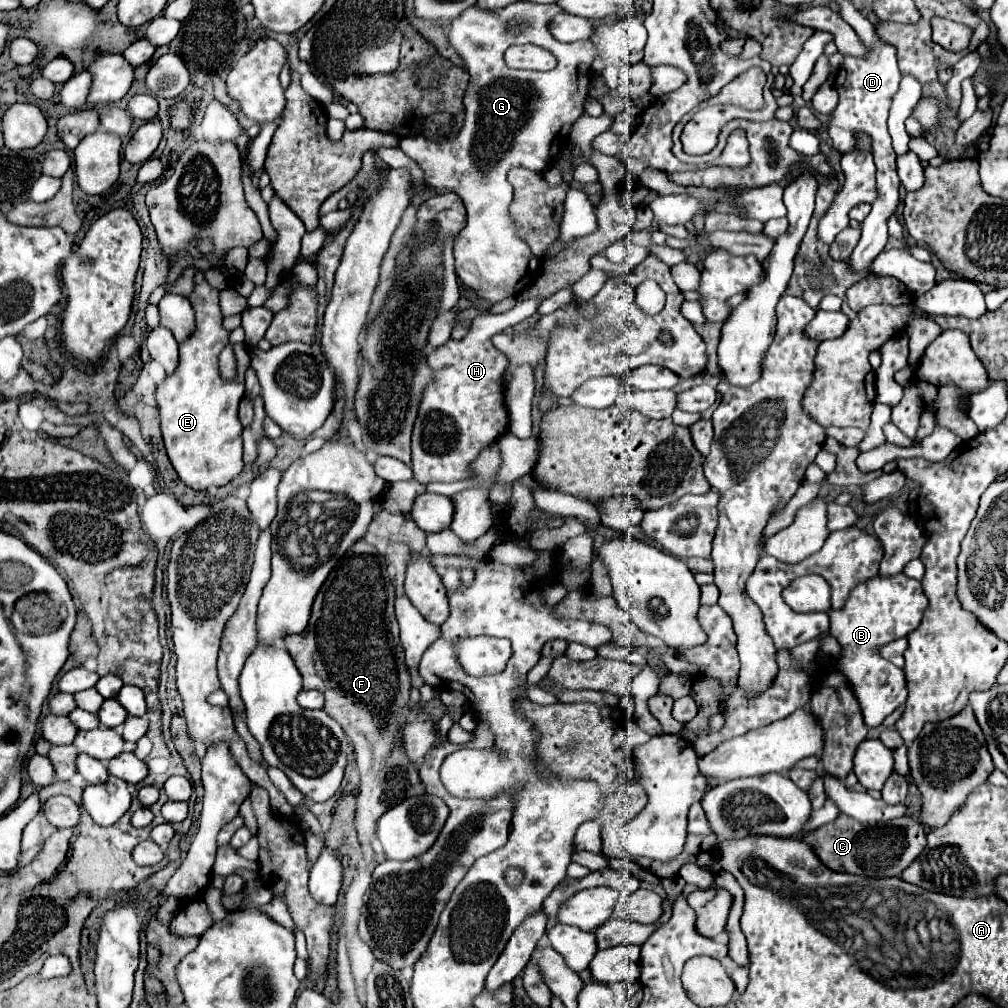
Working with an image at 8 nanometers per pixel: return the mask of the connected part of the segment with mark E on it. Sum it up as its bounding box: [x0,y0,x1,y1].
[156,282,250,490]

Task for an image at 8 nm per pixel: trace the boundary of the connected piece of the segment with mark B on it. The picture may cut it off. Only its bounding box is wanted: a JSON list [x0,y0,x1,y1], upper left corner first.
[830,576,928,728]

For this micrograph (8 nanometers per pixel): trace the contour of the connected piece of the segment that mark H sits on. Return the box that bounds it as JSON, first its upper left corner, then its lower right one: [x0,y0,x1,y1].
[412,300,540,484]

